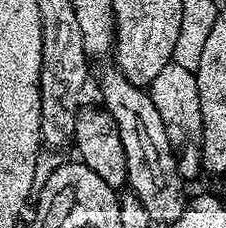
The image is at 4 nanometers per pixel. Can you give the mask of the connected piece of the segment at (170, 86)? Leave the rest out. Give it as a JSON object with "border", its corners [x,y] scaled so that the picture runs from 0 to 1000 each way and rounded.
{"border":[[[748,281],[686,329],[686,346],[650,377],[650,404],[686,452],[686,487],[704,487],[704,522],[721,522],[721,557],[739,557],[739,610],[783,689],[792,768],[823,798],[854,803],[872,772],[894,772],[889,737],[889,596],[898,592],[898,504],[881,469],[881,364],[872,325],[814,294]]]}

